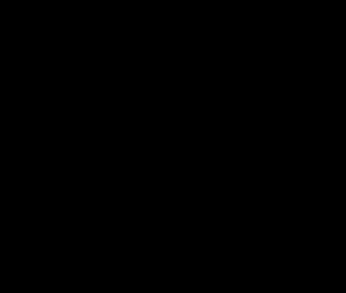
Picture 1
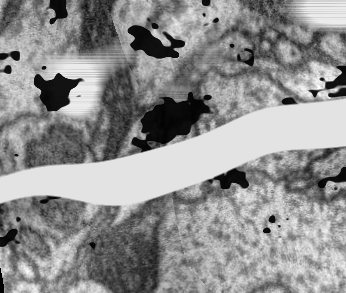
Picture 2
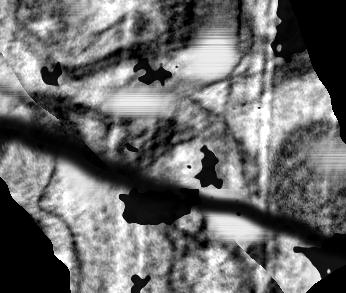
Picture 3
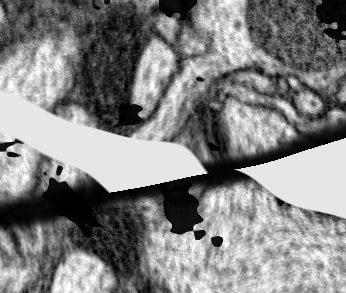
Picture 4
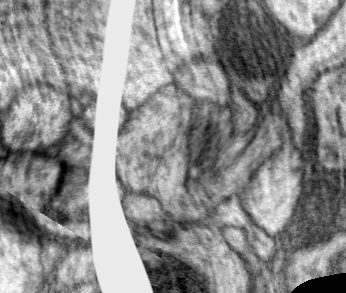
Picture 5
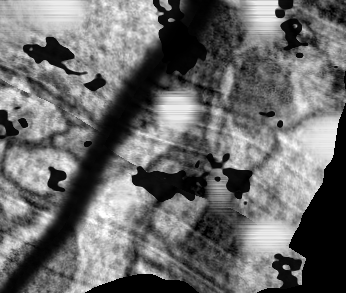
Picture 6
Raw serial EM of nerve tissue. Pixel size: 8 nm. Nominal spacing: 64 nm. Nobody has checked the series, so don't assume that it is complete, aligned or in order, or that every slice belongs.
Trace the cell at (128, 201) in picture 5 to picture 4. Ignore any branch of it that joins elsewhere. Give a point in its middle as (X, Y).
(257, 80)

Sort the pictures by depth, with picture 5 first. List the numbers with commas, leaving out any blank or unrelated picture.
5, 3, 4, 2, 6

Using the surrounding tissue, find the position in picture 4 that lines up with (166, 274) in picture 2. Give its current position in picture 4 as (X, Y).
(145, 253)

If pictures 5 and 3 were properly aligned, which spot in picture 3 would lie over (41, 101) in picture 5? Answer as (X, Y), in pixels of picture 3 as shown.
(188, 276)

